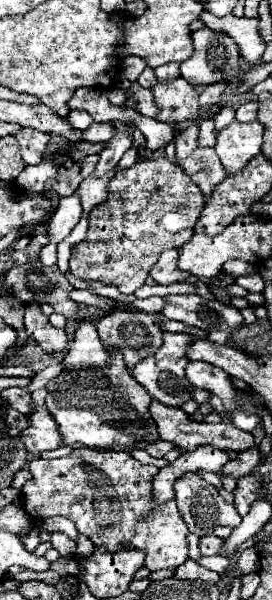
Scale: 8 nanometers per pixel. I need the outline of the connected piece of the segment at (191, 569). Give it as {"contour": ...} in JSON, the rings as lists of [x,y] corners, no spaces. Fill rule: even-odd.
{"contour":[[[188,559],[186,563],[182,563],[182,565],[176,569],[176,577],[180,577],[180,579],[202,579],[202,581],[210,581],[210,583],[218,583],[218,581],[220,581],[220,575],[218,575],[218,573],[200,567],[200,565],[198,565],[196,561],[192,561],[192,559]]]}

